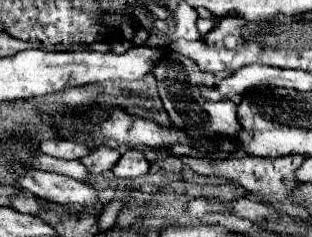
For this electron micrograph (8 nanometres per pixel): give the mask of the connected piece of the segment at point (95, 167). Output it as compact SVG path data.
M97 148L89 156L81 158L81 162L87 166L91 174L101 174L111 170L119 158L121 158L121 152L115 148Z

